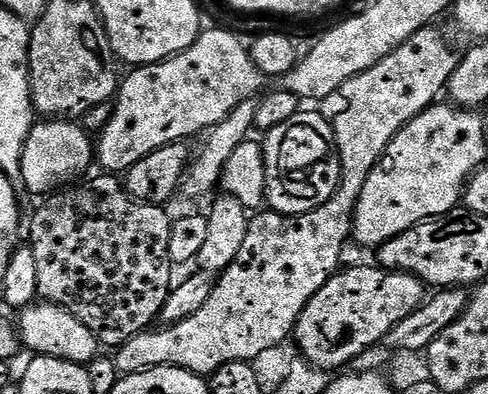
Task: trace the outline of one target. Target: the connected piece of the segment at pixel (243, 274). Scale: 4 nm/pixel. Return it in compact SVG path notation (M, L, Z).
M436 25L423 27L402 41L398 49L386 53L382 61L370 65L370 69L350 77L340 86L338 95L344 98L344 108L337 113L336 119L331 120L336 149L340 153L340 184L336 186L330 201L301 215L283 215L271 209L253 214L246 229L246 241L238 257L234 257L234 261L217 278L210 301L206 301L198 313L182 321L168 326L160 325L130 337L130 341L123 343L114 355L116 369L121 376L146 371L149 367L181 367L184 371L193 371L195 375L210 377L222 365L256 361L259 355L274 350L279 343L287 339L289 342L302 309L306 309L308 302L319 293L322 285L337 274L341 266L339 263L344 255L344 246L348 239L350 243L353 234L352 218L356 216L358 197L362 197L362 185L366 185L374 165L384 156L393 137L411 119L433 106L445 94L454 69L460 64L461 56L452 52L447 37L438 28Z

